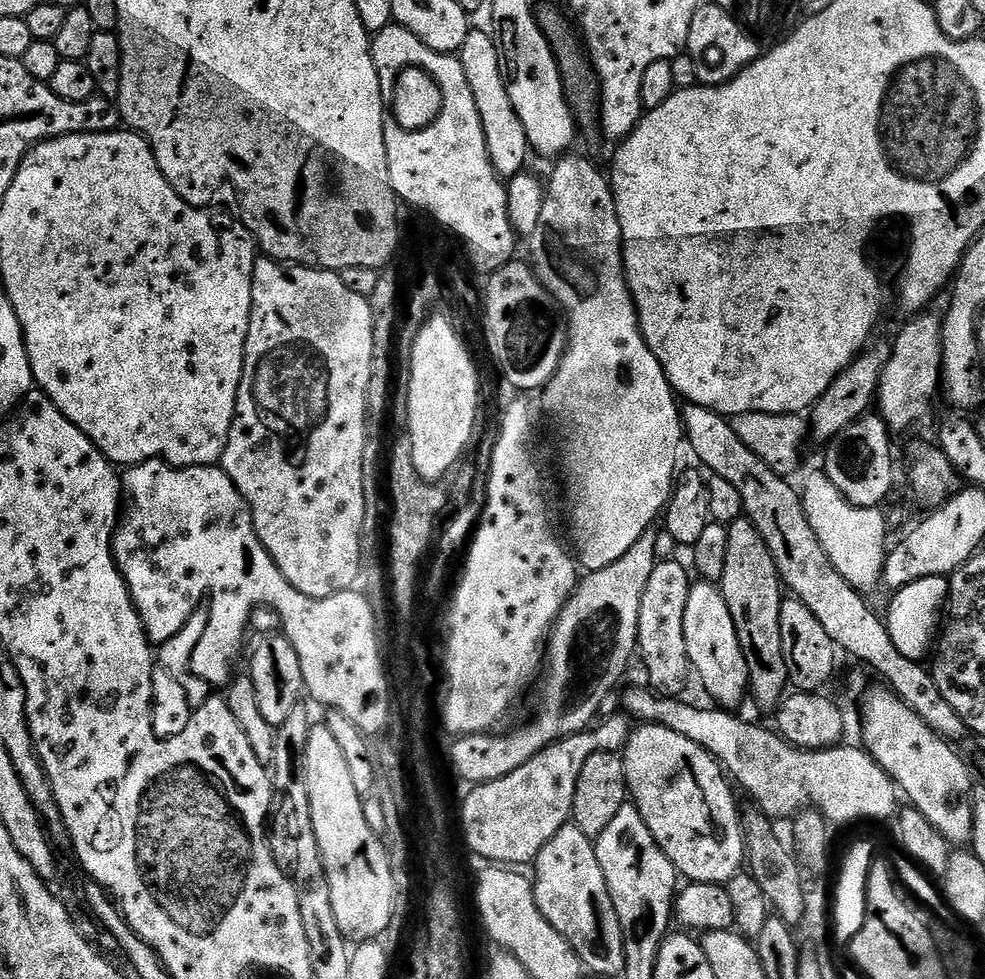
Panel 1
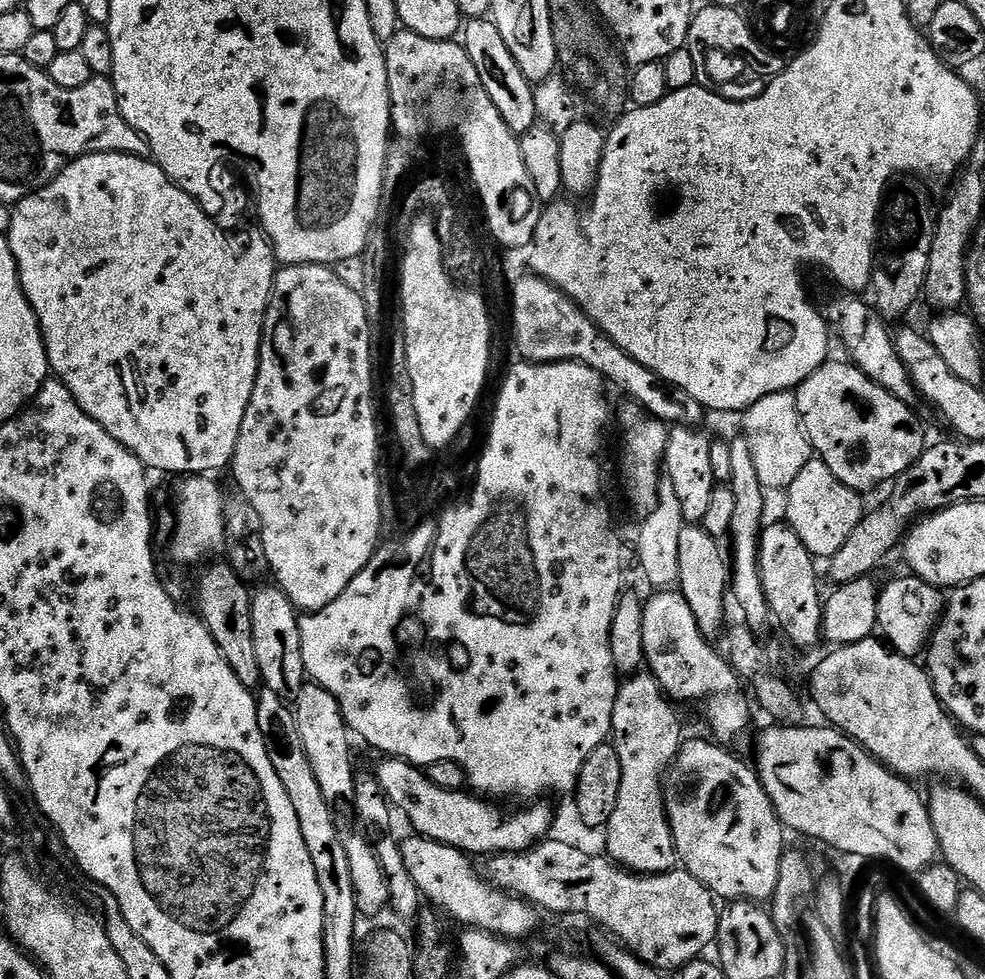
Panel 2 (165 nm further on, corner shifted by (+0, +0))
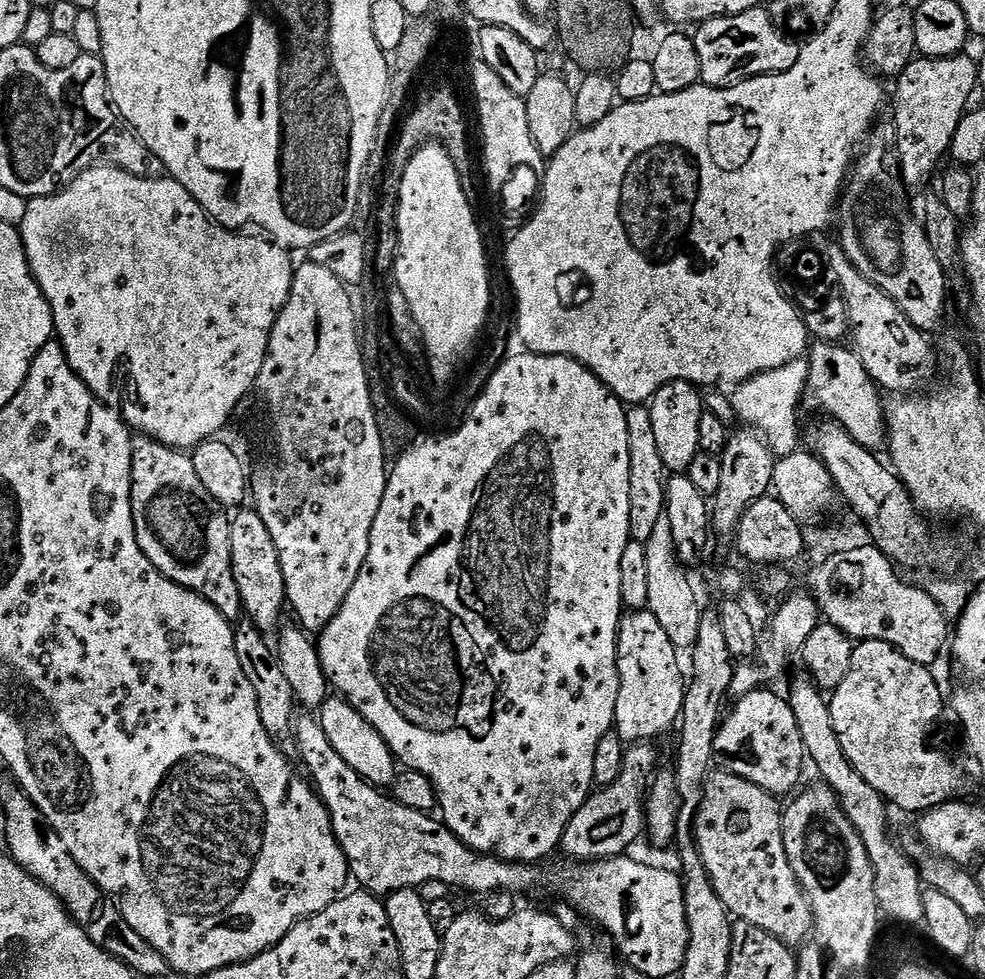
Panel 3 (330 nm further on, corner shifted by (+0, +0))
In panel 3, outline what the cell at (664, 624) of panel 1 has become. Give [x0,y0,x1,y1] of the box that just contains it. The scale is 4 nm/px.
[714,688,806,796]

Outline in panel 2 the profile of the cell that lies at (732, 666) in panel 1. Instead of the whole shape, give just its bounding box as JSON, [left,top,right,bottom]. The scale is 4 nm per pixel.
[678,525,730,638]

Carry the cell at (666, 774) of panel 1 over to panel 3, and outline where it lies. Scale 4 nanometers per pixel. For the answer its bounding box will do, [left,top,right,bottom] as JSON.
[694,770,813,946]

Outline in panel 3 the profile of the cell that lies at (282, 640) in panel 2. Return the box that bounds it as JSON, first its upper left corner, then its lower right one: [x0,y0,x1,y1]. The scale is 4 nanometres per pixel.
[231,508,288,637]

